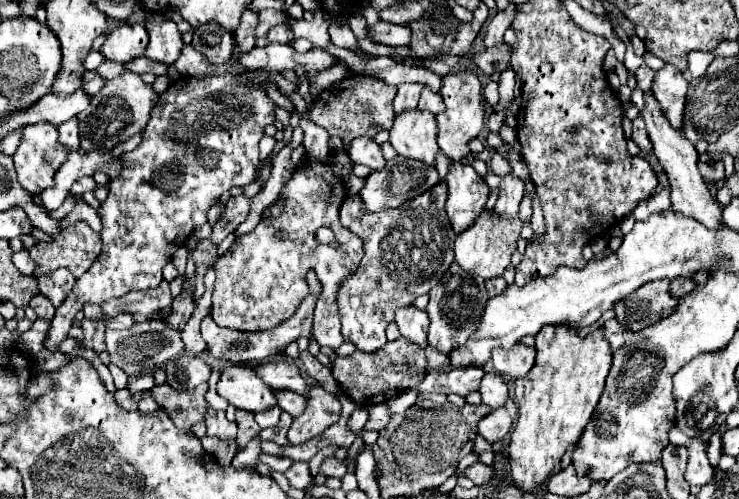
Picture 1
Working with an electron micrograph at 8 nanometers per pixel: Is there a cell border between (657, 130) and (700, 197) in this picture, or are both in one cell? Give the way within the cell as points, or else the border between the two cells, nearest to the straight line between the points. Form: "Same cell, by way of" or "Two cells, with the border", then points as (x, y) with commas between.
Same cell, by way of (697, 195)

